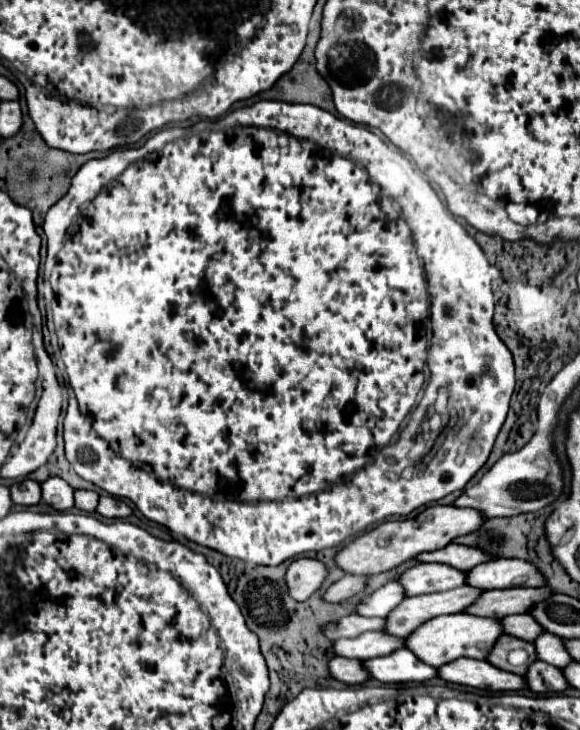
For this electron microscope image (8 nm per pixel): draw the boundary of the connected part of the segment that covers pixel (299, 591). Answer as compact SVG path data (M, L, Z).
M302 557L290 563L284 581L292 599L306 601L314 591L320 589L324 577L326 577L326 567L320 561Z

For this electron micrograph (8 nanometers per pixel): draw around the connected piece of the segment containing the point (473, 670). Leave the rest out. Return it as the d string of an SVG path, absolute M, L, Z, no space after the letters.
M456 659L444 667L438 667L438 677L448 683L488 691L520 691L526 687L524 677L496 669L488 661L478 659Z

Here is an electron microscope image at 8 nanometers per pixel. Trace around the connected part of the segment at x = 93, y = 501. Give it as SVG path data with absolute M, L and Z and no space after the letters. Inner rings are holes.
M76 491L74 493L74 507L92 513L98 505L98 493L94 491Z

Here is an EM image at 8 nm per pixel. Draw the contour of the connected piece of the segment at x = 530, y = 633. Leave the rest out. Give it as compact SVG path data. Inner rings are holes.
M530 613L508 615L508 617L500 619L500 623L504 623L504 633L506 635L526 639L526 641L534 641L542 633L542 627L532 619Z

